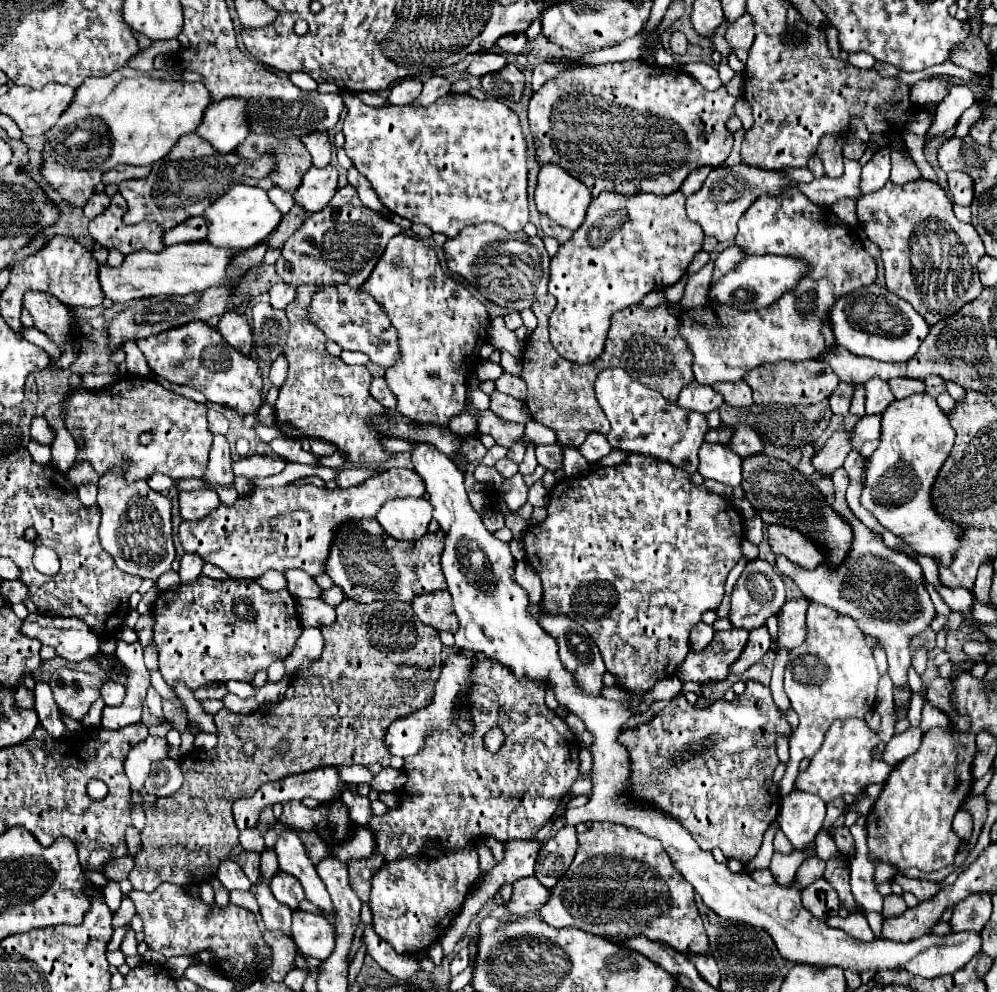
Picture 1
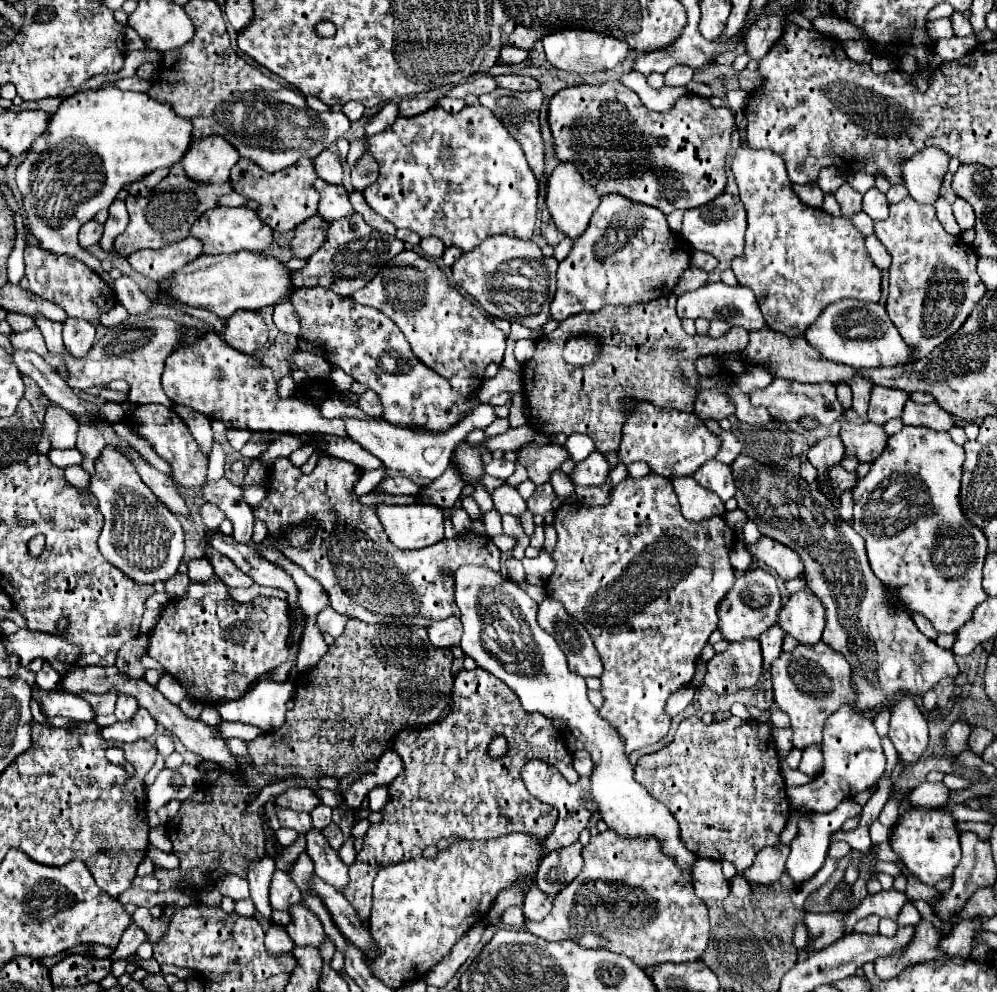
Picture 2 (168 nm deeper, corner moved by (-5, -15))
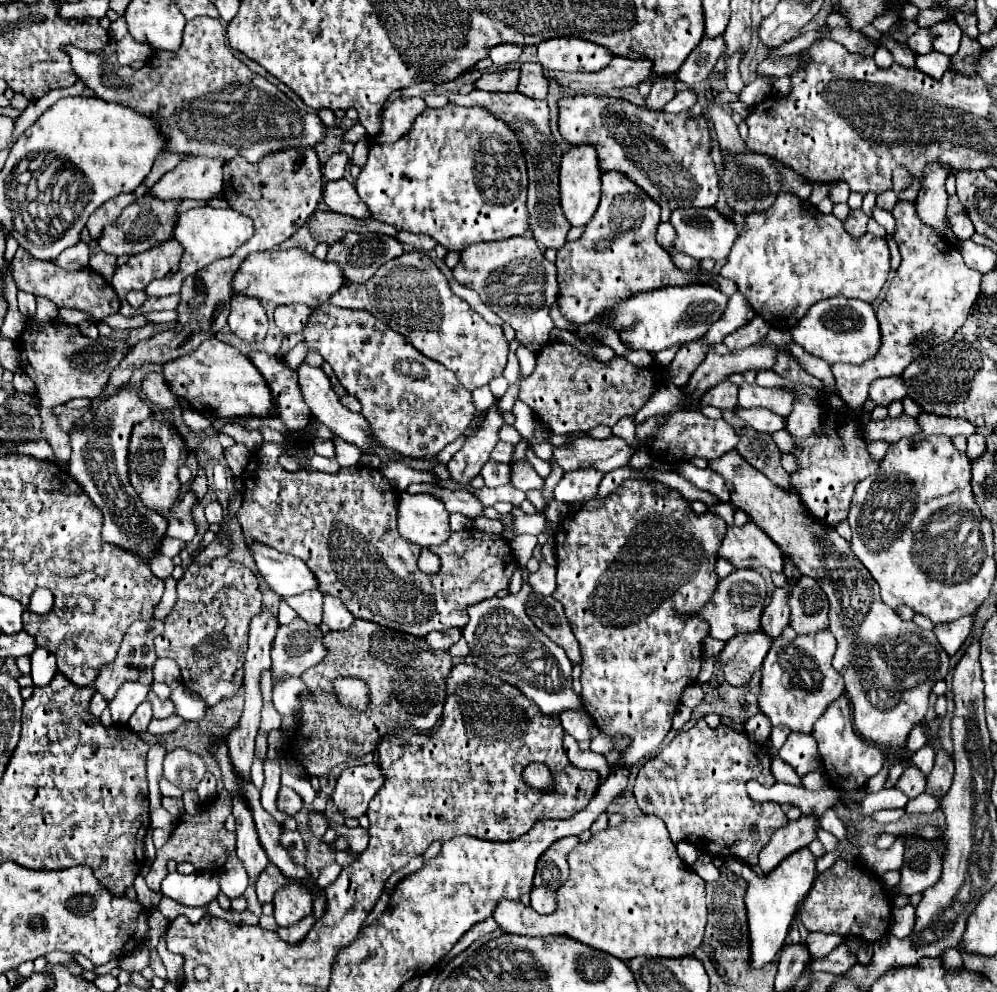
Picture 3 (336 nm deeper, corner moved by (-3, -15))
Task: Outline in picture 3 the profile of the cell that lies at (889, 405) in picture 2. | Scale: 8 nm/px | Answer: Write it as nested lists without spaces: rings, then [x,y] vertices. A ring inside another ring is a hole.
[[[887,376],[887,378],[877,378],[871,388],[869,388],[869,398],[875,404],[883,404],[887,406],[893,400],[901,400],[905,398],[907,388],[901,376]]]

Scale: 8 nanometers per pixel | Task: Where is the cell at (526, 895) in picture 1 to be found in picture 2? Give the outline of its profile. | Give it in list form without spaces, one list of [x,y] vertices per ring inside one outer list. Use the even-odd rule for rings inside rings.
[[[531,888],[531,892],[525,894],[525,902],[521,906],[523,916],[533,920],[533,922],[541,922],[549,912],[551,912],[551,898],[543,896],[543,892],[539,892],[539,888]]]

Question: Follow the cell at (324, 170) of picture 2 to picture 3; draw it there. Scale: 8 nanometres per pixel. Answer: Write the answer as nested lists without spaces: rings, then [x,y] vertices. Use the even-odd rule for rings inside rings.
[[[337,152],[337,154],[333,154],[333,156],[325,162],[325,166],[323,166],[323,176],[325,176],[327,180],[341,180],[347,164],[349,164],[349,156],[347,156],[345,152]]]

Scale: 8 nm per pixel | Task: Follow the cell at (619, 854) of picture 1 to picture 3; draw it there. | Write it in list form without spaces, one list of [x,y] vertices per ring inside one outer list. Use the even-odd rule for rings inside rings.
[[[657,816],[627,818],[623,824],[593,834],[587,842],[579,842],[567,856],[571,874],[557,890],[559,906],[553,914],[541,916],[523,906],[519,900],[499,900],[493,910],[493,920],[505,934],[523,936],[571,936],[589,944],[591,948],[603,950],[623,962],[633,956],[647,958],[681,958],[693,954],[705,934],[707,904],[705,904],[705,882],[677,856],[677,848],[669,838],[669,832]]]

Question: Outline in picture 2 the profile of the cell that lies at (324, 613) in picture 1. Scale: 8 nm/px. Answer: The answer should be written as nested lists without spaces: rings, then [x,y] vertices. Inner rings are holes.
[[[327,606],[317,614],[317,626],[321,628],[321,632],[331,634],[333,638],[337,638],[345,630],[345,624],[347,624],[347,616],[335,612],[331,606]]]

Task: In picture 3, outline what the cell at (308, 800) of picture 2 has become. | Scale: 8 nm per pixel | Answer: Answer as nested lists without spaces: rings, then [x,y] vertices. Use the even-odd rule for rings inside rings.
[[[281,786],[279,796],[277,796],[277,808],[287,816],[295,816],[301,810],[301,806],[303,806],[303,800],[297,796],[297,792]]]

